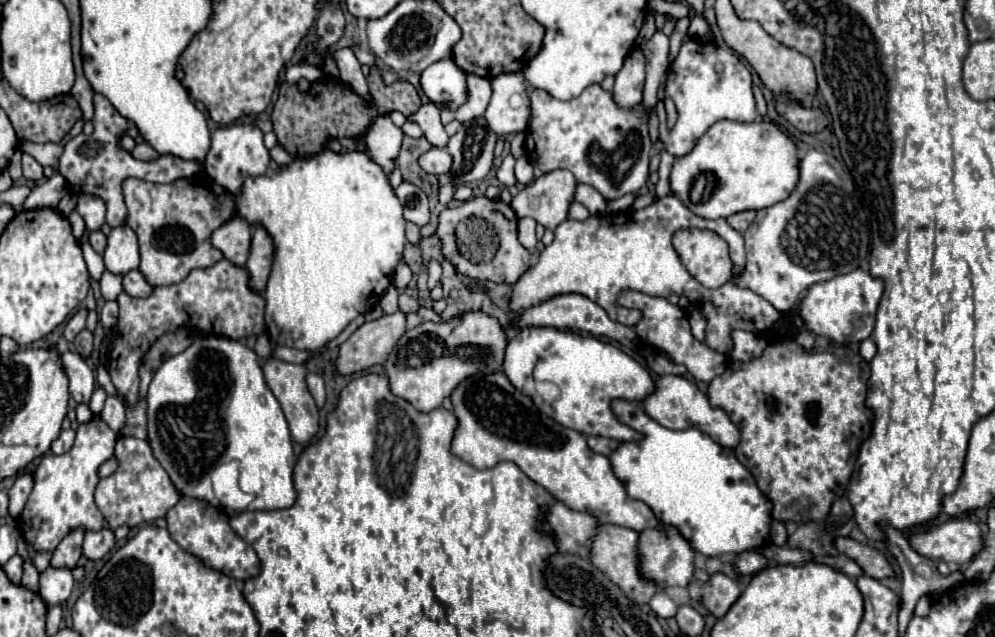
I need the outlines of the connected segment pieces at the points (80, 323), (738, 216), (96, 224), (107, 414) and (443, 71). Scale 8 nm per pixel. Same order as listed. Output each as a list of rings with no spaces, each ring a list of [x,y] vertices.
[[[78,309],[76,311],[76,315],[66,323],[66,329],[64,329],[66,341],[72,341],[86,327],[86,317],[88,317],[88,309]]]
[[[742,211],[742,213],[734,213],[734,215],[730,215],[728,217],[728,223],[736,229],[736,231],[746,231],[748,229],[748,225],[754,221],[754,217],[756,217],[756,211]]]
[[[80,195],[78,197],[78,207],[76,211],[84,217],[86,227],[92,231],[98,231],[104,225],[104,215],[106,215],[106,205],[100,197],[94,195]]]
[[[106,397],[106,403],[104,403],[100,417],[114,433],[120,433],[126,423],[126,409],[118,397]]]
[[[452,59],[432,63],[422,71],[420,85],[432,103],[450,103],[452,109],[460,107],[468,99],[466,73],[456,67]]]

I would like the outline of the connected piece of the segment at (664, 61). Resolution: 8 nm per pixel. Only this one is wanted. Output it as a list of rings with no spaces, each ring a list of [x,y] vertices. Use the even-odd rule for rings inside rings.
[[[656,31],[654,37],[642,47],[646,57],[646,81],[644,81],[644,97],[642,97],[642,109],[648,117],[648,113],[658,103],[658,87],[664,79],[664,73],[670,65],[668,61],[668,37],[662,31]]]

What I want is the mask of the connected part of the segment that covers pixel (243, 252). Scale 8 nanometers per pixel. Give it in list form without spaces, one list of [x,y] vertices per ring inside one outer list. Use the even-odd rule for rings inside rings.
[[[234,217],[232,221],[224,223],[214,231],[212,245],[224,253],[226,259],[230,259],[236,265],[244,265],[250,255],[250,239],[252,239],[252,227],[244,217]]]

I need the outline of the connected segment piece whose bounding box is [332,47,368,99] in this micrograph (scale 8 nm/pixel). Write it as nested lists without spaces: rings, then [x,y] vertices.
[[[344,47],[344,49],[336,49],[332,53],[332,59],[336,61],[336,67],[340,71],[340,79],[344,83],[348,83],[358,95],[366,97],[368,99],[368,87],[366,87],[366,77],[362,75],[360,71],[360,63],[358,59],[354,57],[352,49]]]

